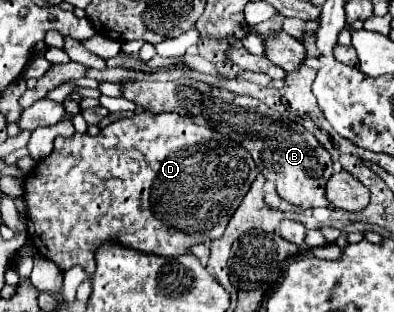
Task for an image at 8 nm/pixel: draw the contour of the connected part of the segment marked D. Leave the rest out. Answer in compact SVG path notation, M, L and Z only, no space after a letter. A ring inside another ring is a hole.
M135 113L133 117L109 123L95 137L75 133L55 139L53 153L41 159L25 177L29 239L39 255L57 263L61 271L81 265L87 277L95 273L95 251L107 241L141 253L179 257L193 245L209 243L223 235L257 173L259 169L253 157L241 143L213 129L205 129L189 121L189 117L181 117L179 113Z

